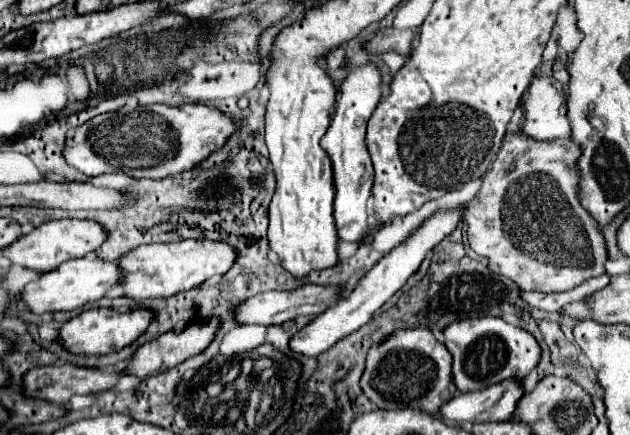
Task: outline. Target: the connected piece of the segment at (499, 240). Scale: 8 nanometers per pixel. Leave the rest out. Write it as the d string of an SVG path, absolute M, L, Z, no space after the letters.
M506 135L504 145L492 169L482 179L482 189L468 203L464 223L468 227L468 243L474 253L488 259L488 267L516 281L522 291L570 291L580 283L604 273L606 245L596 221L578 203L578 171L576 159L582 155L572 139L544 143L526 135Z

